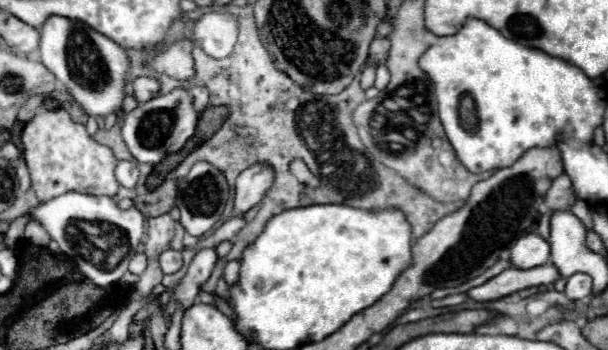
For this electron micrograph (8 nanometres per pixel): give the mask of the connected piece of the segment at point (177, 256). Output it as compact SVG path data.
M164 250L160 254L160 268L164 274L178 272L182 266L182 254L178 250Z

